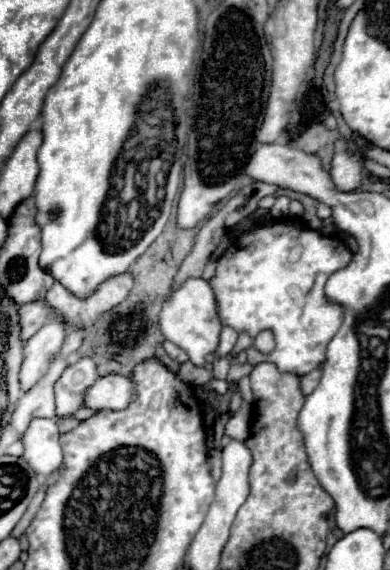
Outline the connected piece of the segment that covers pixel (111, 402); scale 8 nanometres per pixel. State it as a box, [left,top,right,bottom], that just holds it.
[84,374,134,410]

